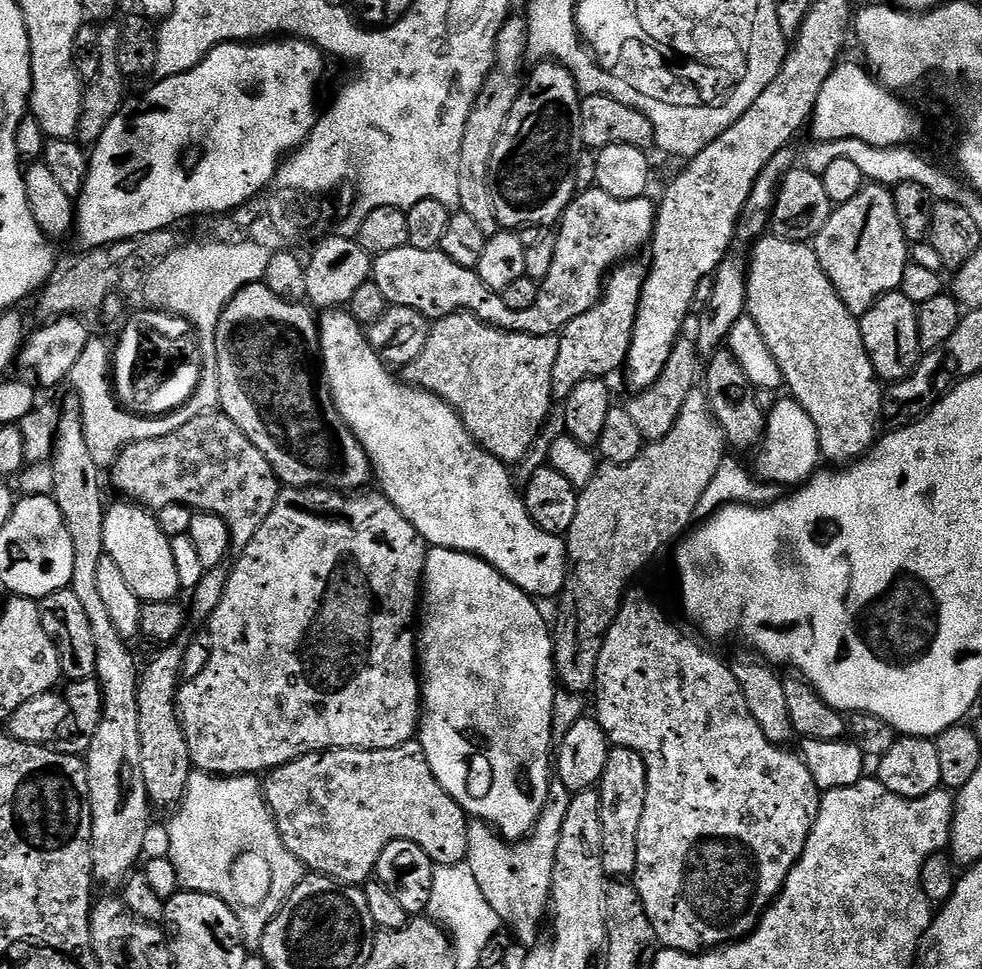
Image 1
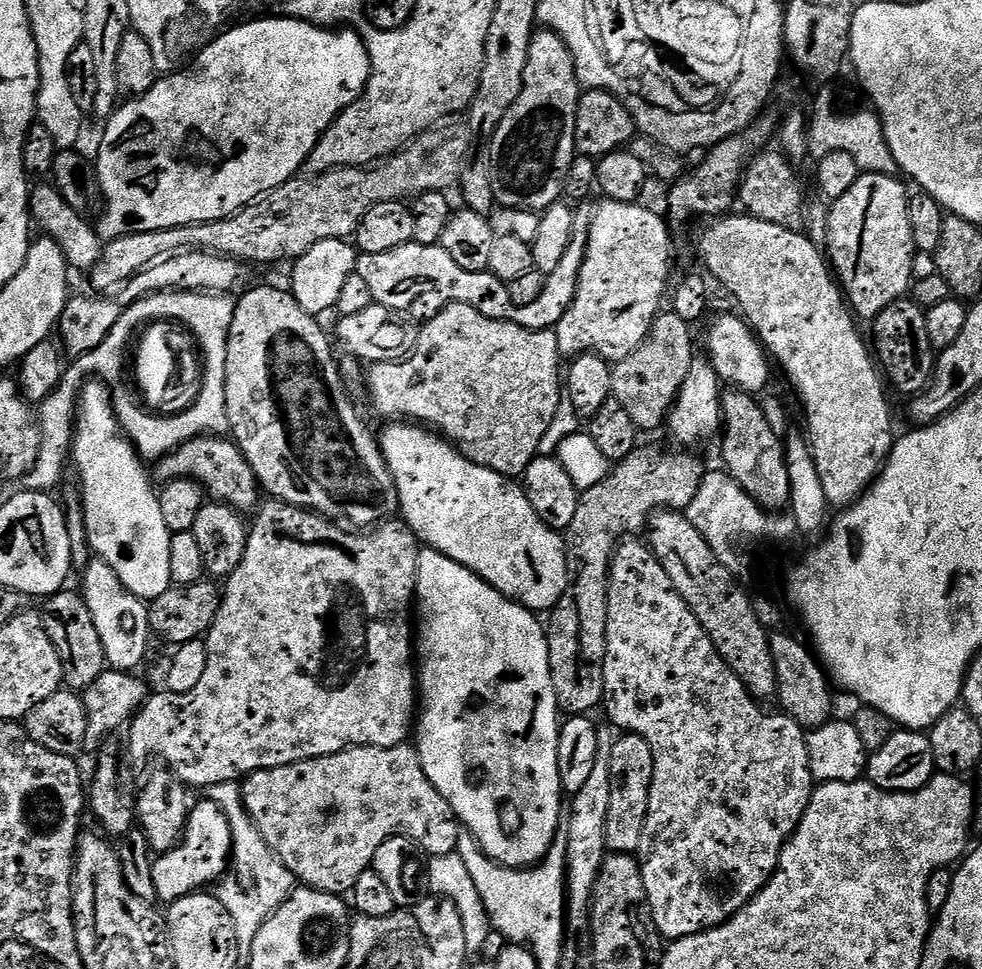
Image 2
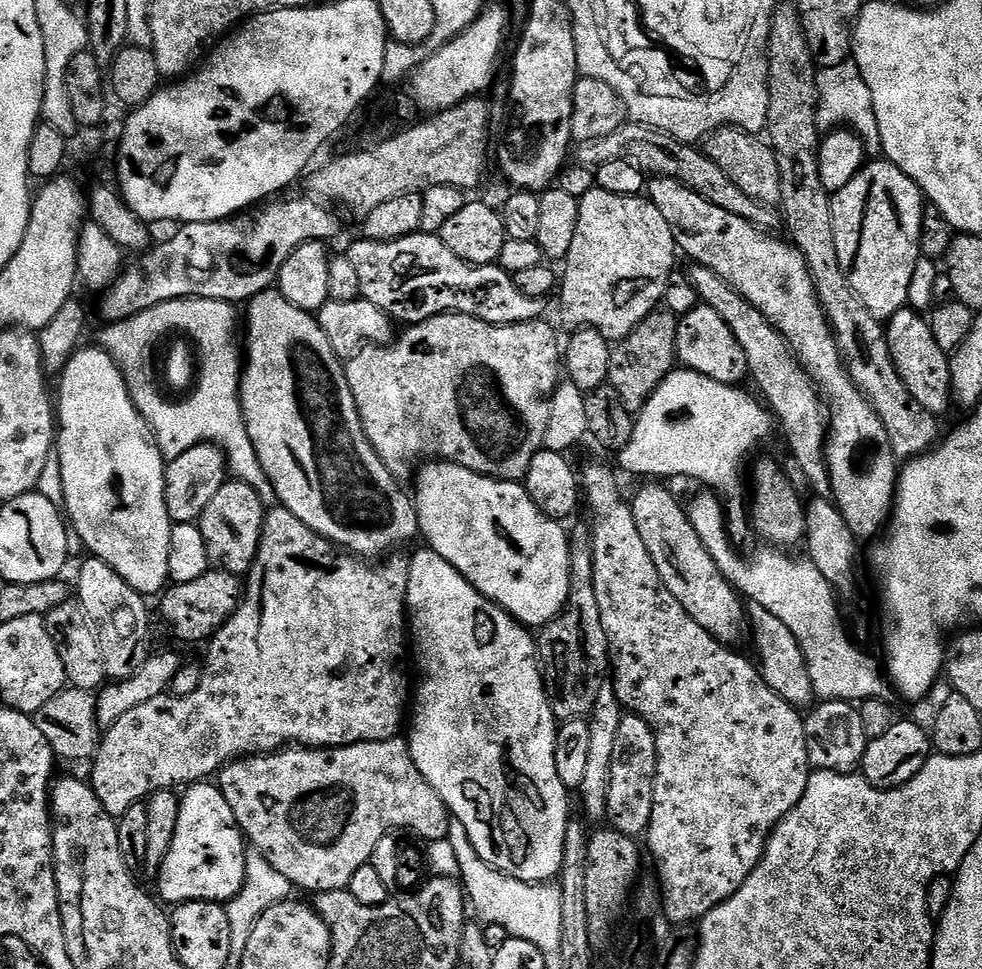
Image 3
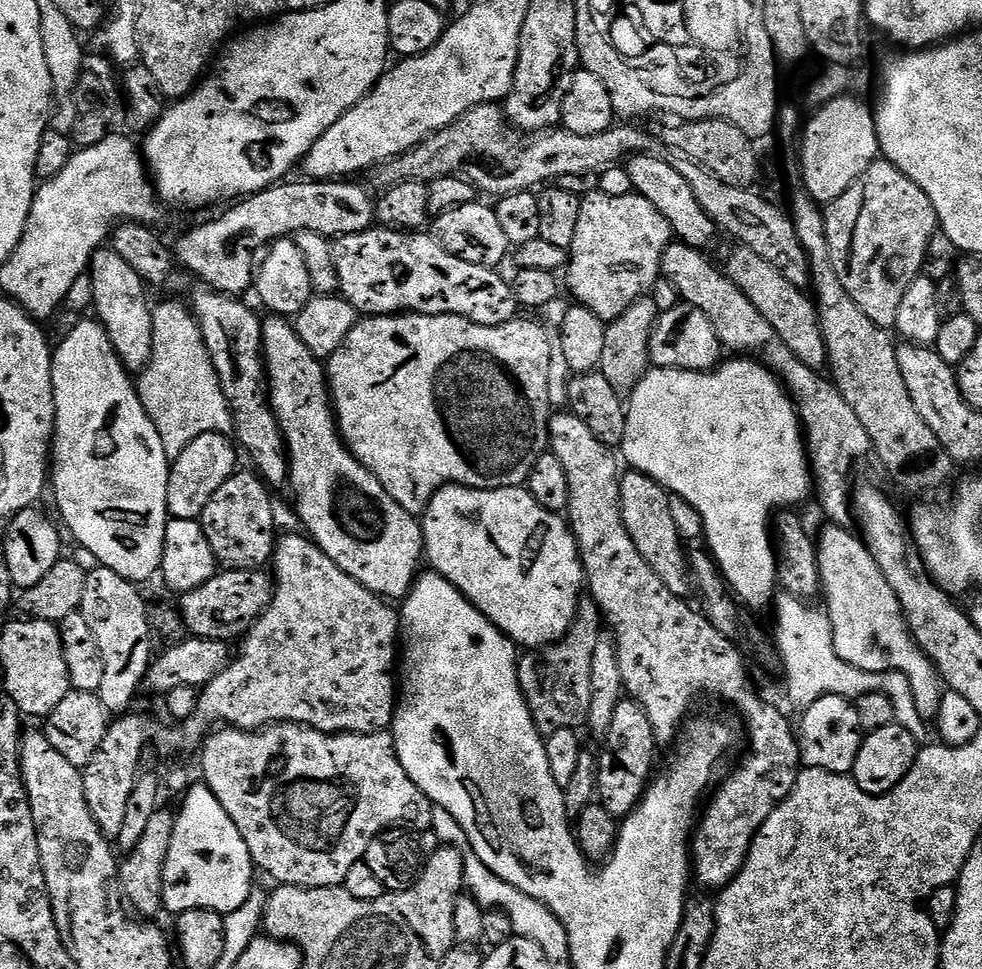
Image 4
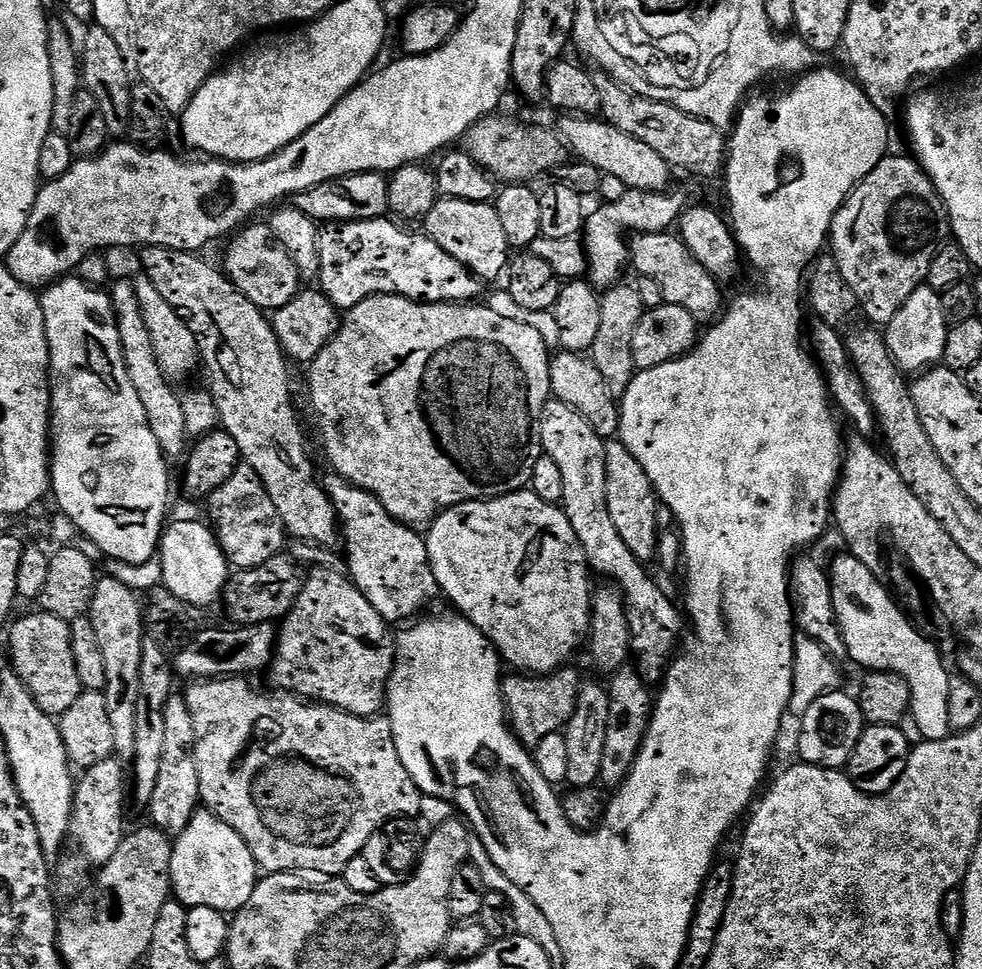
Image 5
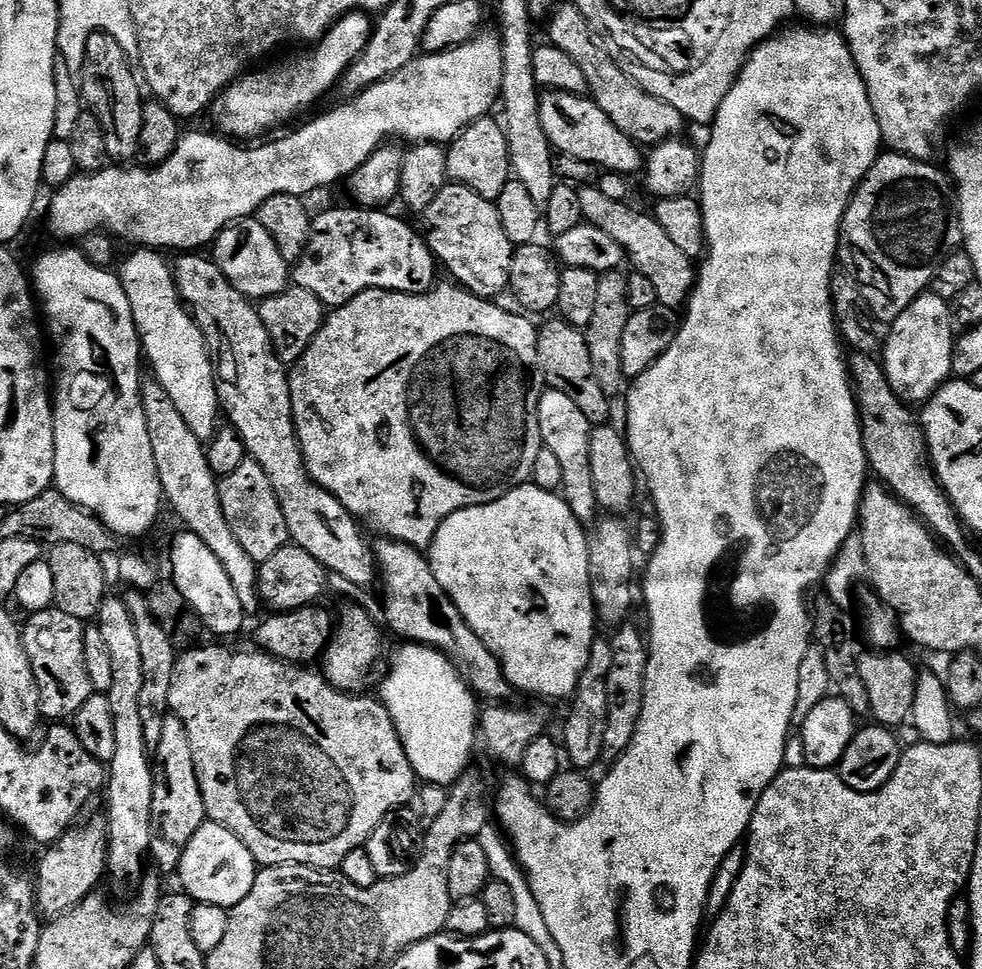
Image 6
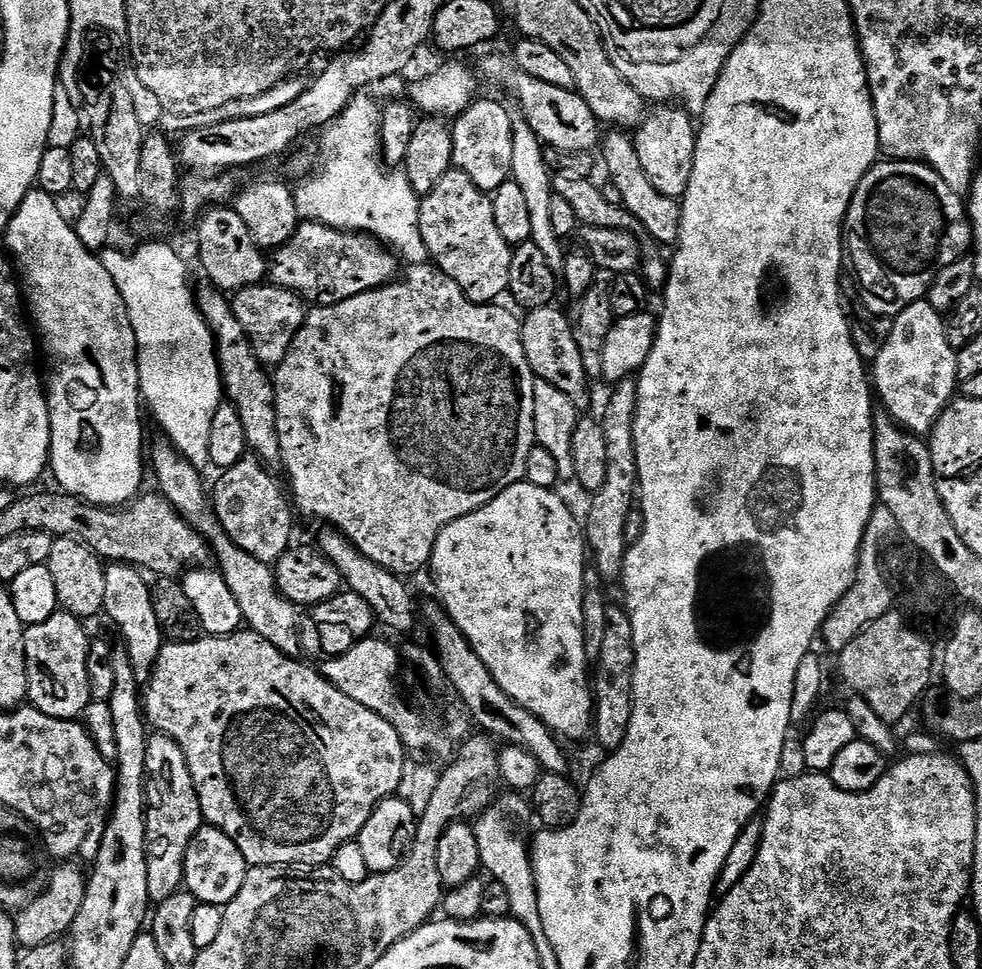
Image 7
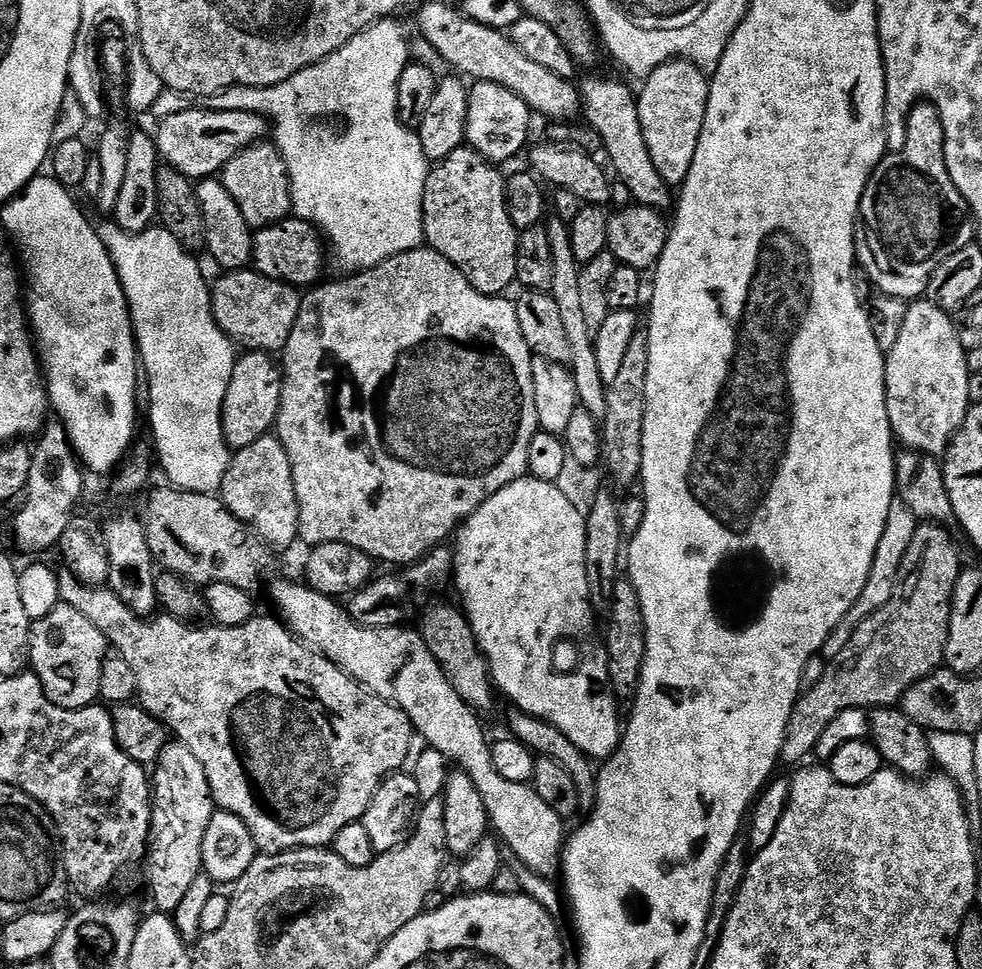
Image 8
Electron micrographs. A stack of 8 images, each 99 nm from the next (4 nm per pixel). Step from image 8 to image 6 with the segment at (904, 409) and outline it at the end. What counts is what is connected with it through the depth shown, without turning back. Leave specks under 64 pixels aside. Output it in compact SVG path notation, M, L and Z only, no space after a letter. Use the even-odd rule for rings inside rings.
M929 290L914 302L910 302L910 306L906 306L906 310L902 310L902 314L898 314L898 318L891 321L888 328L888 336L884 339L882 349L884 373L896 397L909 406L923 405L924 401L929 400L940 388L941 384L948 383L952 376L954 337L950 330L950 310L948 305L949 301L938 298Z

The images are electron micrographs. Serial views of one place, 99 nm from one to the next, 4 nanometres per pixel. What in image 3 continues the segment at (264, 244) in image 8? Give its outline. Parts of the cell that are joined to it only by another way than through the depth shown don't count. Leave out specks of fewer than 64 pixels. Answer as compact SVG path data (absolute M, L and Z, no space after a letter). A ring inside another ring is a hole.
M418 231L394 242L374 242L363 238L357 240L357 244L346 249L346 255L350 266L354 266L354 271L358 274L361 297L372 302L378 310L392 317L393 321L400 323L401 320L401 325L421 324L443 312L461 312L487 324L525 324L545 315L545 301L526 299L512 285L511 275L499 263L468 264L462 258L450 254L439 235Z

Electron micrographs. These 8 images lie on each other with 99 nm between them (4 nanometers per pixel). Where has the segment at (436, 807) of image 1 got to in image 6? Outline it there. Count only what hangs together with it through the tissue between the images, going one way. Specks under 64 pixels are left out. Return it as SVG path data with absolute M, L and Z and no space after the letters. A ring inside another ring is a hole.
M212 644L209 648L200 648L201 646L193 646L187 650L181 651L176 657L176 665L172 671L170 678L170 696L168 698L168 706L171 715L176 716L182 722L182 726L186 726L186 738L190 738L190 754L194 754L194 770L198 774L198 782L202 790L202 802L204 803L205 817L211 823L218 826L226 826L226 830L230 830L230 834L234 834L242 842L242 846L246 846L246 850L250 850L250 854L256 859L257 865L272 868L276 864L302 864L305 868L319 868L321 870L339 869L341 862L346 858L346 854L350 854L350 850L358 850L365 847L370 838L370 834L379 824L394 812L399 812L401 808L407 806L413 796L418 792L418 777L416 771L412 769L410 758L406 758L406 750L402 746L402 742L398 738L398 730L394 726L394 722L390 718L390 714L384 709L383 703L379 699L367 700L367 695L353 694L350 692L339 692L336 687L329 684L317 671L309 670L304 666L297 666L282 660L276 660L268 653L259 650L251 650L252 652L235 652L232 648L219 648L218 645Z

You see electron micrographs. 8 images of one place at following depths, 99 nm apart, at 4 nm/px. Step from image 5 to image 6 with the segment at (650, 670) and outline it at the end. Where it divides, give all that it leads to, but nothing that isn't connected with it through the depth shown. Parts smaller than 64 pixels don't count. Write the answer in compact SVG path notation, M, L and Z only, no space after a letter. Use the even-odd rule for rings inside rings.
M548 388L540 396L538 426L544 447L554 450L558 463L562 465L562 495L565 502L581 522L588 522L588 519L591 521L597 515L595 512L598 512L594 478L590 474L590 438L594 426L586 418L586 414L578 410L574 401L553 388Z

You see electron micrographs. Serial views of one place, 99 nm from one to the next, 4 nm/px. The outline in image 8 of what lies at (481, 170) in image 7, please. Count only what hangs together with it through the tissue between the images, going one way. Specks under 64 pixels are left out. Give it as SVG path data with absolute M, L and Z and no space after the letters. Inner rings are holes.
M485 80L469 87L464 138L467 147L473 148L488 163L504 166L507 160L514 159L520 151L523 153L529 147L528 131L532 128L532 120L532 109L522 102L522 98L518 98L518 94L514 94L514 90L506 90L506 86Z

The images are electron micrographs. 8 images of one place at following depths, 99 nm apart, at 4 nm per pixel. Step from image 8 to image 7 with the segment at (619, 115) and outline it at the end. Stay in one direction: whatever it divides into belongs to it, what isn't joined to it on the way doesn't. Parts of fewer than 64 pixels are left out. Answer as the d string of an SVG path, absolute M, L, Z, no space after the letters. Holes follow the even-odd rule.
M612 130L612 133L605 135L602 140L604 148L604 164L608 167L611 175L611 183L619 182L622 188L618 192L623 207L629 213L632 212L640 219L641 224L648 230L649 234L664 244L677 243L682 232L682 204L677 197L668 196L652 180L650 174L643 166L636 141L627 131ZM616 131L616 132L614 132ZM628 135L628 136L627 136ZM624 199L624 200L623 200ZM632 211L632 212L631 212Z

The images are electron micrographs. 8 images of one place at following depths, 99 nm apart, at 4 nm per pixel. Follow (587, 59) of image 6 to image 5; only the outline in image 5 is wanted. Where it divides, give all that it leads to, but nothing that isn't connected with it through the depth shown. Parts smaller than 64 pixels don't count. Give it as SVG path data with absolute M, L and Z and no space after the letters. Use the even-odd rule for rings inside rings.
M597 71L593 75L594 86L598 86L600 99L599 115L618 130L646 142L673 169L685 168L696 176L719 177L726 163L726 136L721 129L701 116L691 116L678 110L672 104L651 100L628 91L623 84L613 80L606 72Z

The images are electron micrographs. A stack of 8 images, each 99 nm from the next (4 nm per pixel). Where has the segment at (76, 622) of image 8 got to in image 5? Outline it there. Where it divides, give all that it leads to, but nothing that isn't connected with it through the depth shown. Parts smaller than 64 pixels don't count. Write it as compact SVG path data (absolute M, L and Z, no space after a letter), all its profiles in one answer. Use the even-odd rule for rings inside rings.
M43 610L37 613L37 616L24 616L20 621L17 619L7 633L8 648L12 651L11 667L22 678L40 709L47 716L58 718L74 706L82 691L78 670L74 666L72 630L69 621L51 616Z

